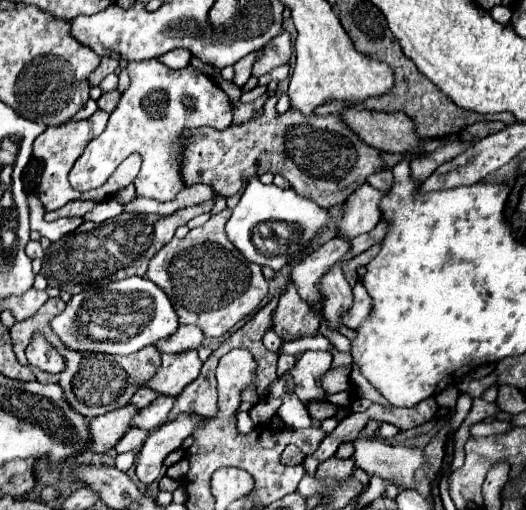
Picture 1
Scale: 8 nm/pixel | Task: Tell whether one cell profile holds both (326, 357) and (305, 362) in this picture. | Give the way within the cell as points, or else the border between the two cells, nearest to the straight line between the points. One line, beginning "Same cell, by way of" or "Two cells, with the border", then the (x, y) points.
Same cell, by way of (314, 361)

